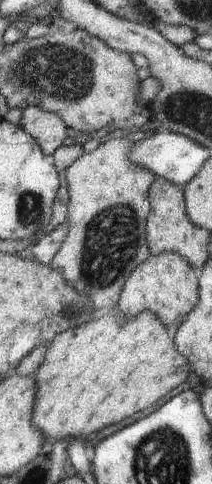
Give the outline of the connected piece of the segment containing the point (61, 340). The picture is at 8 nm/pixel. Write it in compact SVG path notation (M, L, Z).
M147 310L139 317L118 319L104 317L58 335L50 345L46 362L36 375L39 399L35 410L35 425L47 433L52 442L62 438L85 438L86 435L120 423L148 407L154 407L176 387L186 383L194 372L191 361L179 351L173 332L154 311Z

